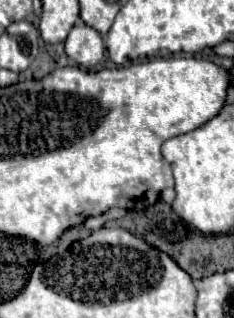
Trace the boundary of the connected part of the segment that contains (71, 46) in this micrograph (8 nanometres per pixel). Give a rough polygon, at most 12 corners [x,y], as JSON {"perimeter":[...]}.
{"perimeter":[[78,21],[66,39],[66,53],[90,69],[104,57],[94,27]]}

